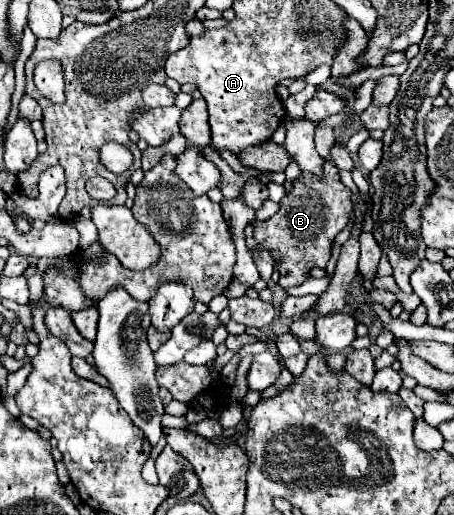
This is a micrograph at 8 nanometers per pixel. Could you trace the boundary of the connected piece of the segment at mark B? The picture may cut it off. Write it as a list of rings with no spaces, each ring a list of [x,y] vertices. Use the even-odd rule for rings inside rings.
[[[325,163],[323,177],[303,173],[293,183],[293,191],[283,197],[281,209],[271,219],[251,223],[255,229],[253,237],[257,239],[257,243],[271,249],[275,261],[279,263],[279,287],[297,287],[309,279],[309,271],[313,267],[327,267],[333,239],[347,225],[349,211],[351,191],[339,181],[337,169],[331,163]],[[321,181],[323,189],[319,189]]]

